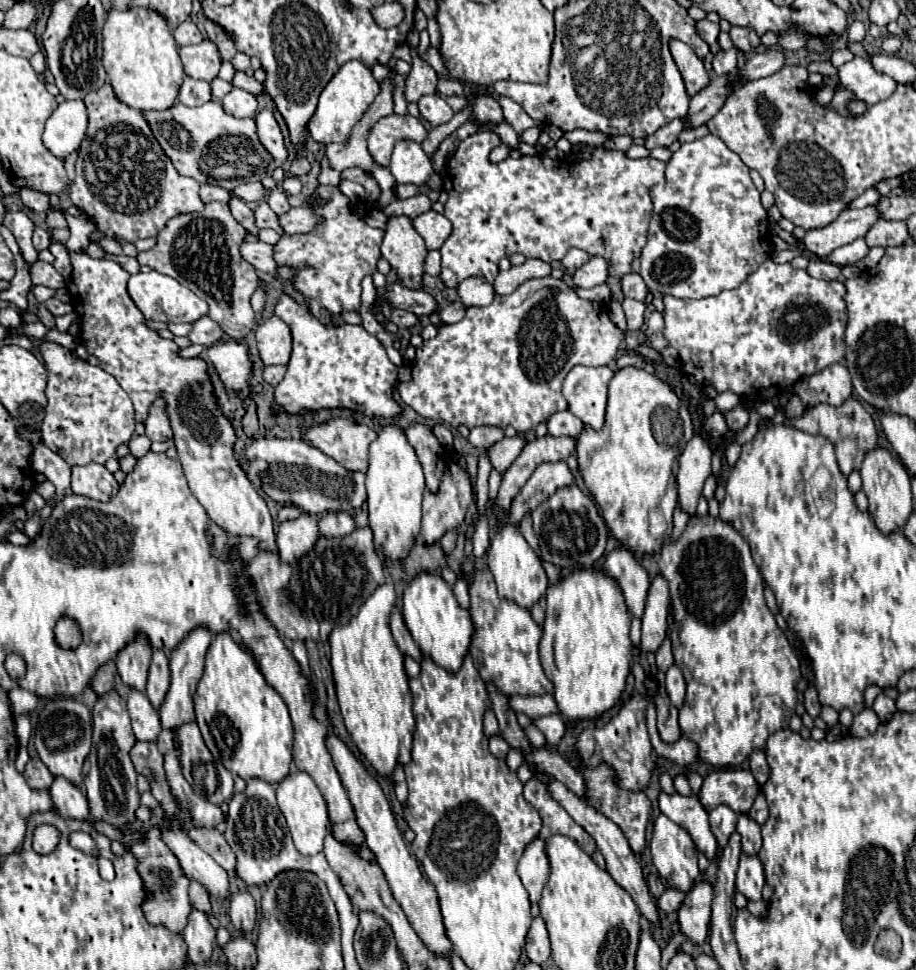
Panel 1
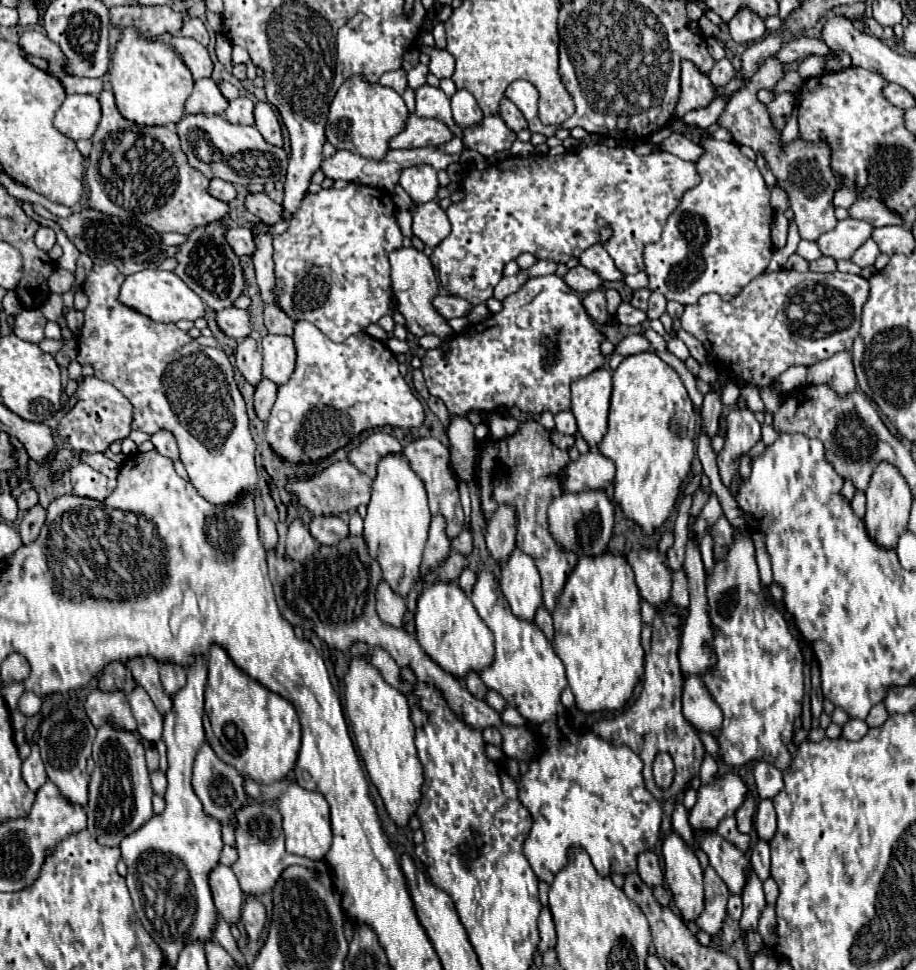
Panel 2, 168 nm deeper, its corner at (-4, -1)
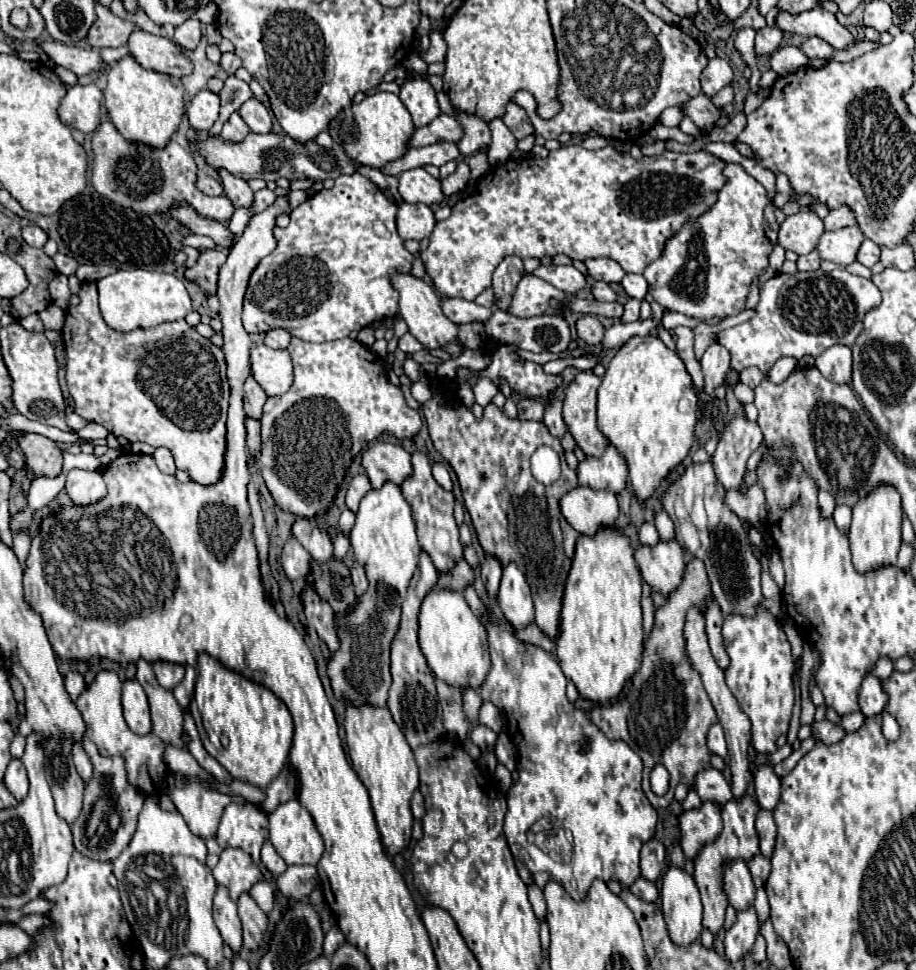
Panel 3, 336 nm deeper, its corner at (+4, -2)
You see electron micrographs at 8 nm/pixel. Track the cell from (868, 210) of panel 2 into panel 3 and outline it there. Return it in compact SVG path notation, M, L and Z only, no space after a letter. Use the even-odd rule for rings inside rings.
M845 206L835 208L823 218L823 224L825 224L825 230L839 230L845 226L853 226L855 224L853 212L849 212L849 208L845 208Z

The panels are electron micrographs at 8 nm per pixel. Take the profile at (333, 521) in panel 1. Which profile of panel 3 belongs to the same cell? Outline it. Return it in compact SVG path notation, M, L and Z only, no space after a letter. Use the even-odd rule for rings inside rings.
M297 518L291 526L291 534L305 546L305 550L311 554L311 560L317 564L323 564L333 554L333 542L327 532L323 532L315 522L307 518Z

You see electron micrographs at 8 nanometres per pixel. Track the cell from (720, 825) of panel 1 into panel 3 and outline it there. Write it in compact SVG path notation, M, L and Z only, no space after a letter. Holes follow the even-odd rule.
M745 794L741 800L729 800L723 810L721 810L721 820L723 820L723 830L717 836L715 842L707 844L699 856L695 858L695 882L697 888L701 892L701 902L703 902L703 926L709 928L713 934L717 934L723 928L723 920L725 920L725 910L729 906L727 894L723 890L723 870L727 866L727 862L731 860L751 860L753 856L759 854L759 836L755 830L755 818L759 812L759 804L753 796Z

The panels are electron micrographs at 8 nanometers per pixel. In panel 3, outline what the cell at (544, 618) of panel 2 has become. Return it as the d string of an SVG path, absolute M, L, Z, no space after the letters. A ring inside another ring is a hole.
M529 624L529 628L517 630L515 636L517 636L517 640L523 642L523 644L533 644L533 646L537 646L537 648L543 648L545 652L555 652L555 644L553 644L535 624Z

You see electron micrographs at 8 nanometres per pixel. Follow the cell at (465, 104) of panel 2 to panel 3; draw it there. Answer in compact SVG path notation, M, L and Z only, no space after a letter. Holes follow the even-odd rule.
M455 108L455 116L461 120L461 124L465 128L465 136L459 142L459 152L461 152L459 160L465 160L479 152L485 152L491 144L491 130L489 130L487 122L473 114L465 114L459 108Z

